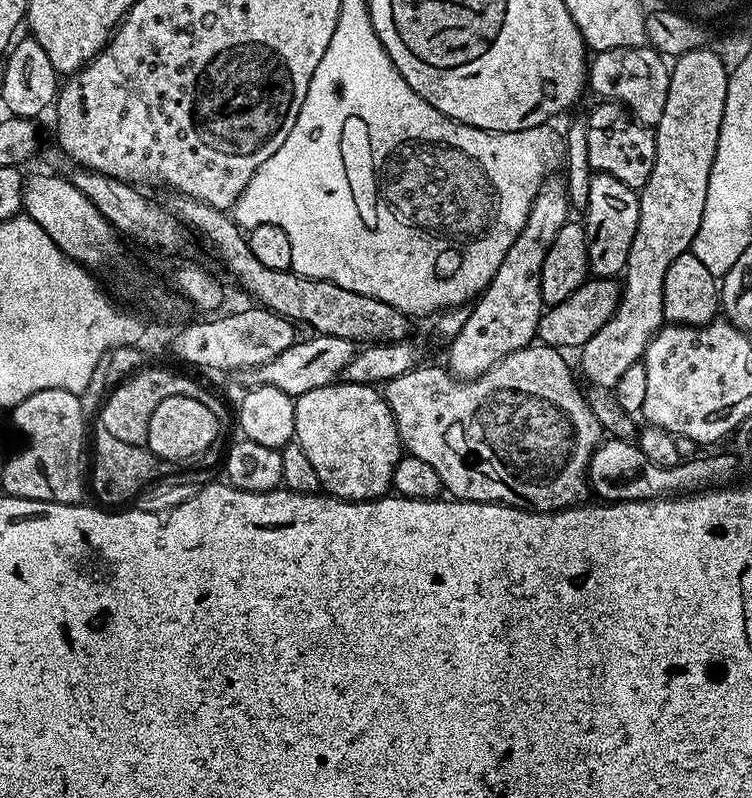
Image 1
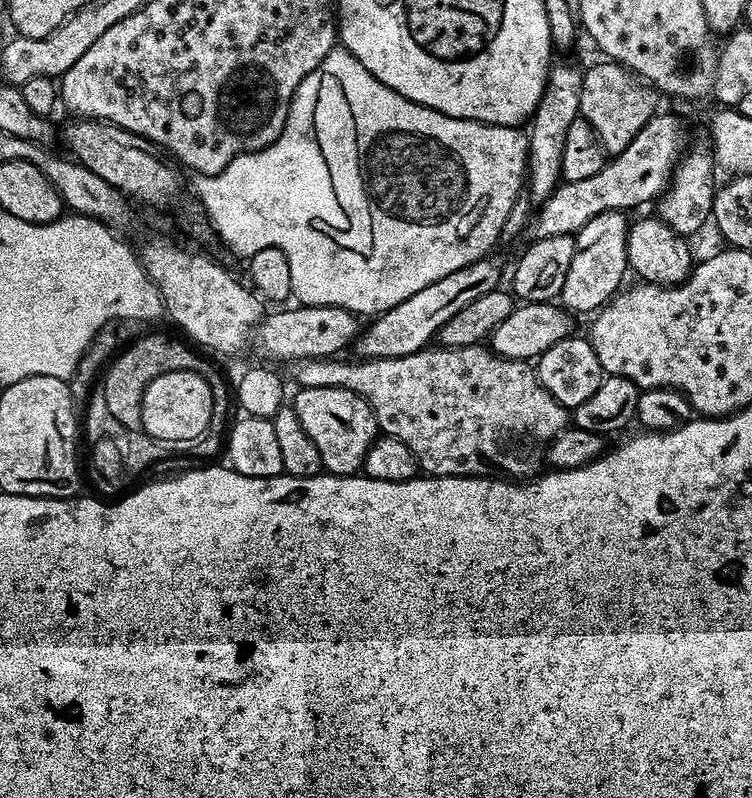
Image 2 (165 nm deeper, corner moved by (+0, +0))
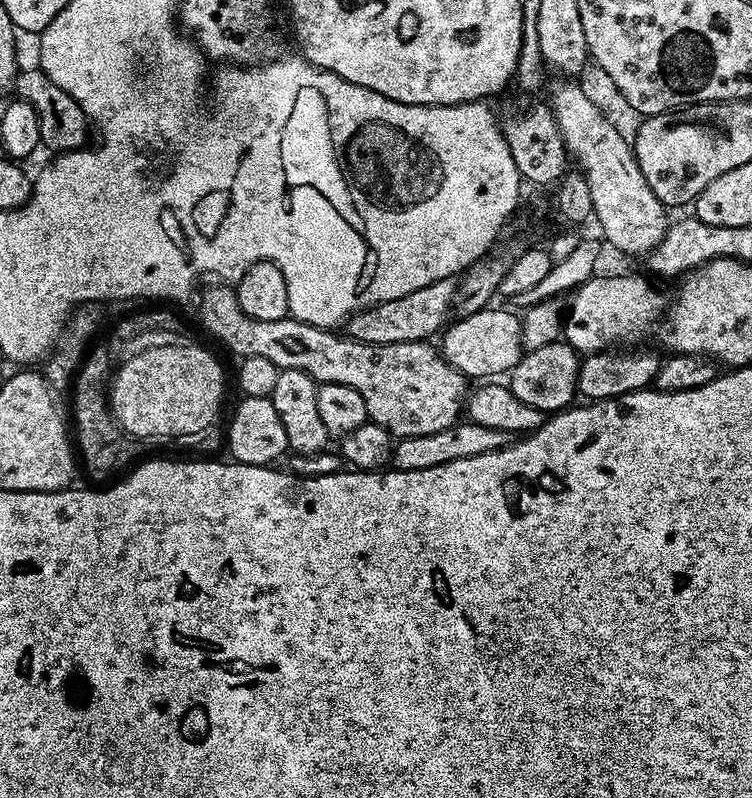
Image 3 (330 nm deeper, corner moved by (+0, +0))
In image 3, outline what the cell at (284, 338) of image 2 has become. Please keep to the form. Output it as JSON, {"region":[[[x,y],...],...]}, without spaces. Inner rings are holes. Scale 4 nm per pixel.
{"region":[[[455,279],[430,282],[430,286],[410,290],[410,294],[405,294],[402,298],[390,298],[390,302],[364,308],[361,312],[353,312],[346,321],[346,334],[351,340],[371,344],[431,341],[431,336],[436,331],[437,335],[449,323],[448,315],[453,315],[456,285]]]}

